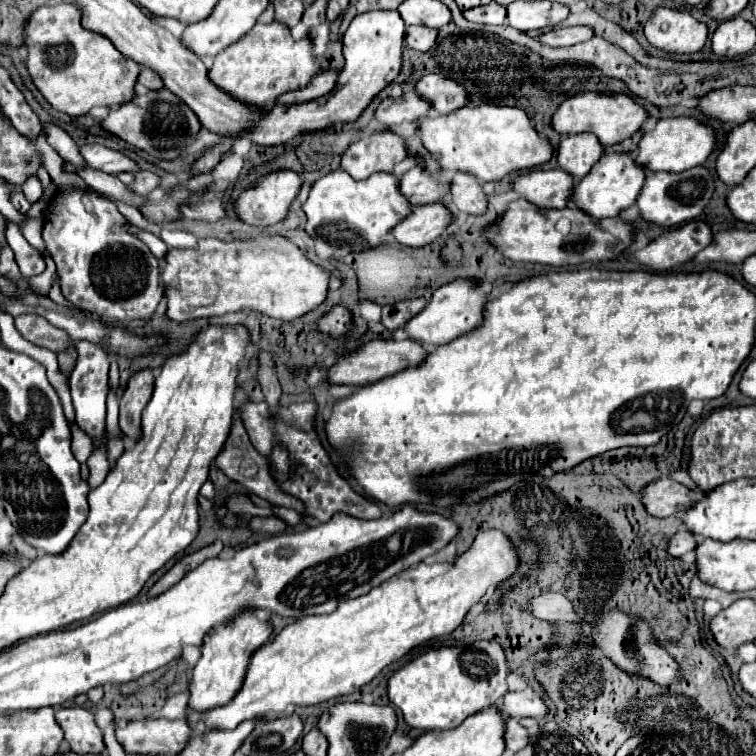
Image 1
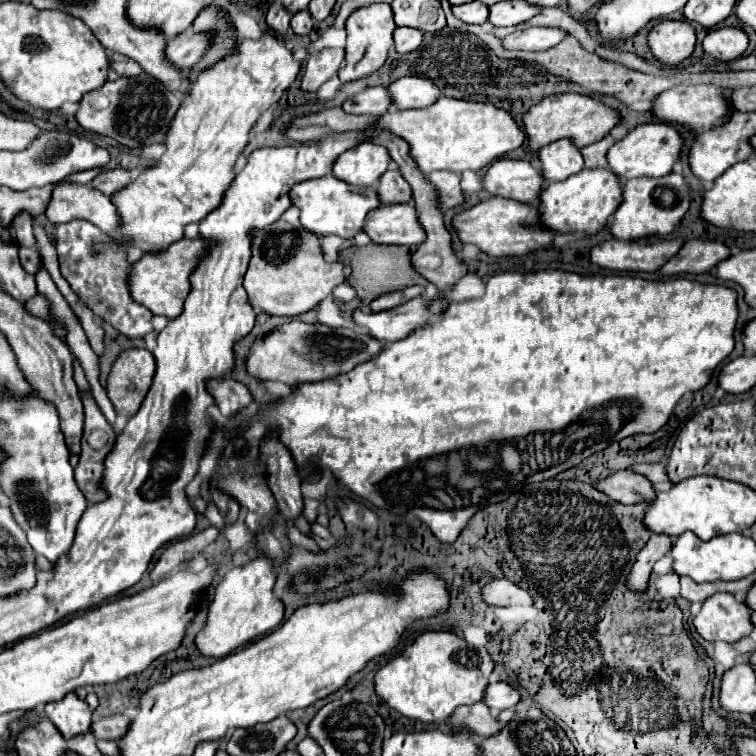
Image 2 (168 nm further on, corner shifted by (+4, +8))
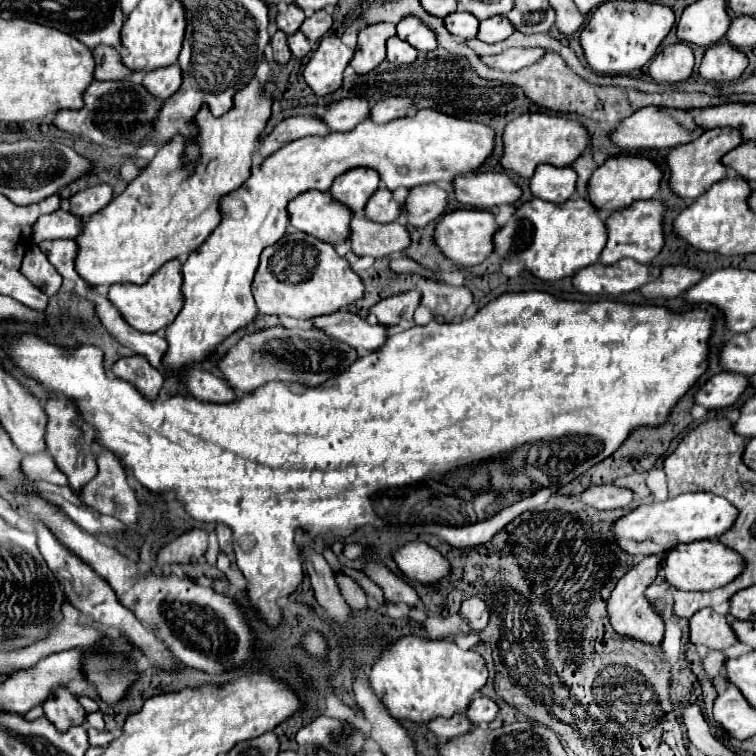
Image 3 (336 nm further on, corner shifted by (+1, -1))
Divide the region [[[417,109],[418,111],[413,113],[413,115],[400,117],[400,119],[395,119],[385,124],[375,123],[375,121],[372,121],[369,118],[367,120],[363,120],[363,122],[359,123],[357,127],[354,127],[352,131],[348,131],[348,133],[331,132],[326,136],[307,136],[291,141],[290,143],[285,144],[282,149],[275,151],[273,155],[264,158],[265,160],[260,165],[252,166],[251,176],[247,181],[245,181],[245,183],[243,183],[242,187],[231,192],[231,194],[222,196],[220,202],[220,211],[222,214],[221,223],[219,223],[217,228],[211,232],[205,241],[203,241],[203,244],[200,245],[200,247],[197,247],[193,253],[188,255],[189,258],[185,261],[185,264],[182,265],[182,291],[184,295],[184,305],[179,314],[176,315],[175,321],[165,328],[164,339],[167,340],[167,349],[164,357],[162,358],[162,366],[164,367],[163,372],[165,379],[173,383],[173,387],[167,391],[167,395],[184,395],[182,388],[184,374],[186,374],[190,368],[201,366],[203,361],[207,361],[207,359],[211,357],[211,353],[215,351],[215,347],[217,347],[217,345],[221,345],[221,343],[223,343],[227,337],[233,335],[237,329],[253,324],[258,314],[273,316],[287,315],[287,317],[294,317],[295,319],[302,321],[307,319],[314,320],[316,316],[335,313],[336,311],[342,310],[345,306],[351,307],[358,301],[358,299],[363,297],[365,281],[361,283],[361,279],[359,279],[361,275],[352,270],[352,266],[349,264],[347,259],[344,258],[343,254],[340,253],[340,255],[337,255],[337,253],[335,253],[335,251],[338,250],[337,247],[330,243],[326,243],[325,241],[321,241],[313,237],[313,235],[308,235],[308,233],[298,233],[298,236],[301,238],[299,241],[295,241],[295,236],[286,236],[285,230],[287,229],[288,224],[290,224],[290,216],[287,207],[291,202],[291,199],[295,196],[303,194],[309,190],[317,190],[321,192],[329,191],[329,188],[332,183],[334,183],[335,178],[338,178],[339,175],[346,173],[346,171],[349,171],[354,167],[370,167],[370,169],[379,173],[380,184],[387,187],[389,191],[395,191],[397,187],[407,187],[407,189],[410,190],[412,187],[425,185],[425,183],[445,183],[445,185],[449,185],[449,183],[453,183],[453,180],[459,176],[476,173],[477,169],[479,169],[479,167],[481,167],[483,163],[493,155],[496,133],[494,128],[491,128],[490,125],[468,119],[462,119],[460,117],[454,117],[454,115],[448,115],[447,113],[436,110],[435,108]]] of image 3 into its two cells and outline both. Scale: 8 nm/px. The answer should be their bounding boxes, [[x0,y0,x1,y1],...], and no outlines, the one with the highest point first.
[[162,108,495,396],[252,232,365,320]]

